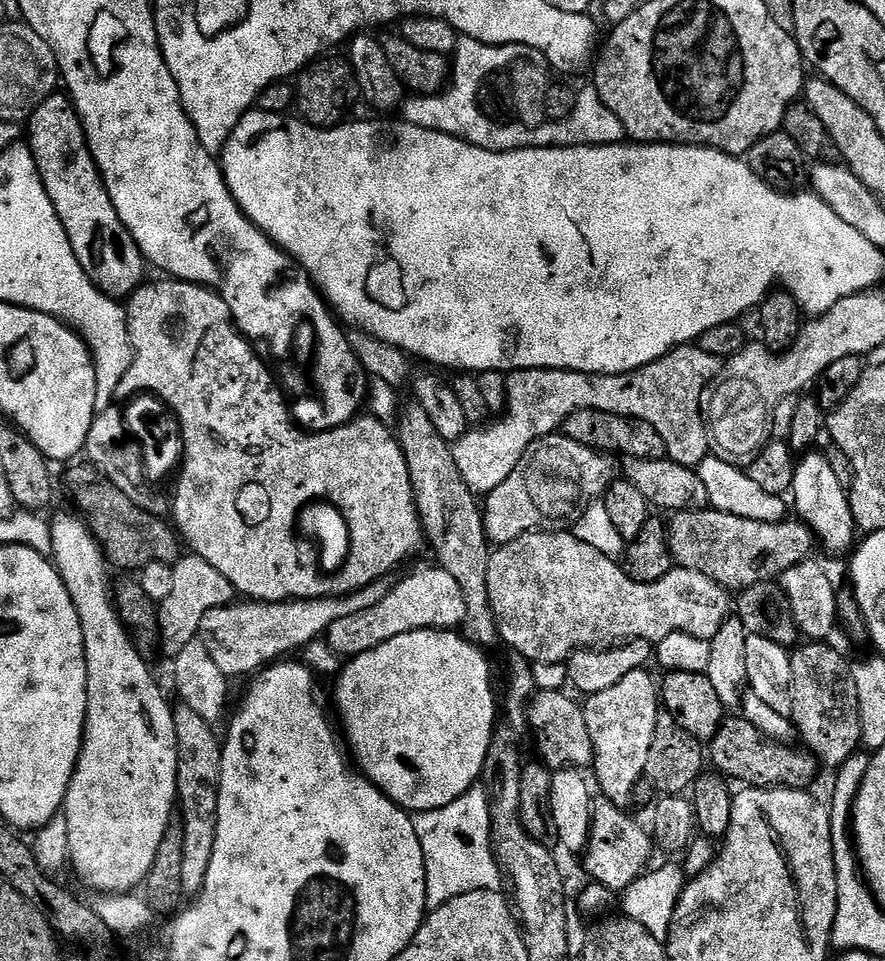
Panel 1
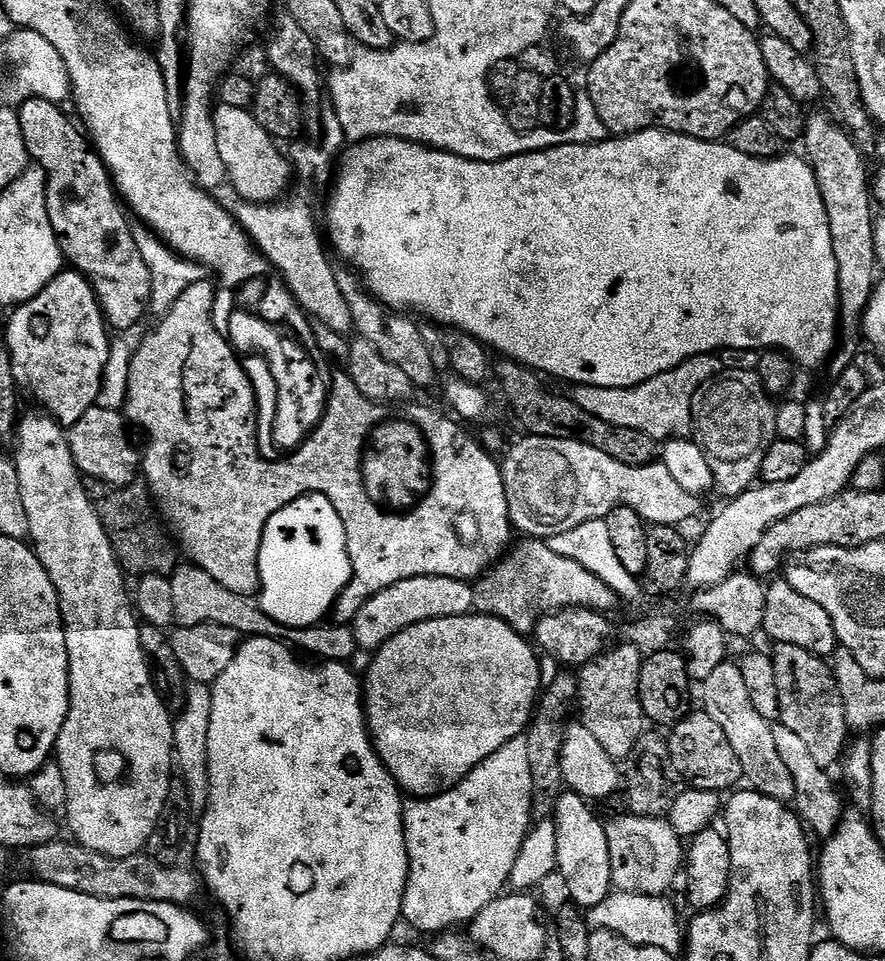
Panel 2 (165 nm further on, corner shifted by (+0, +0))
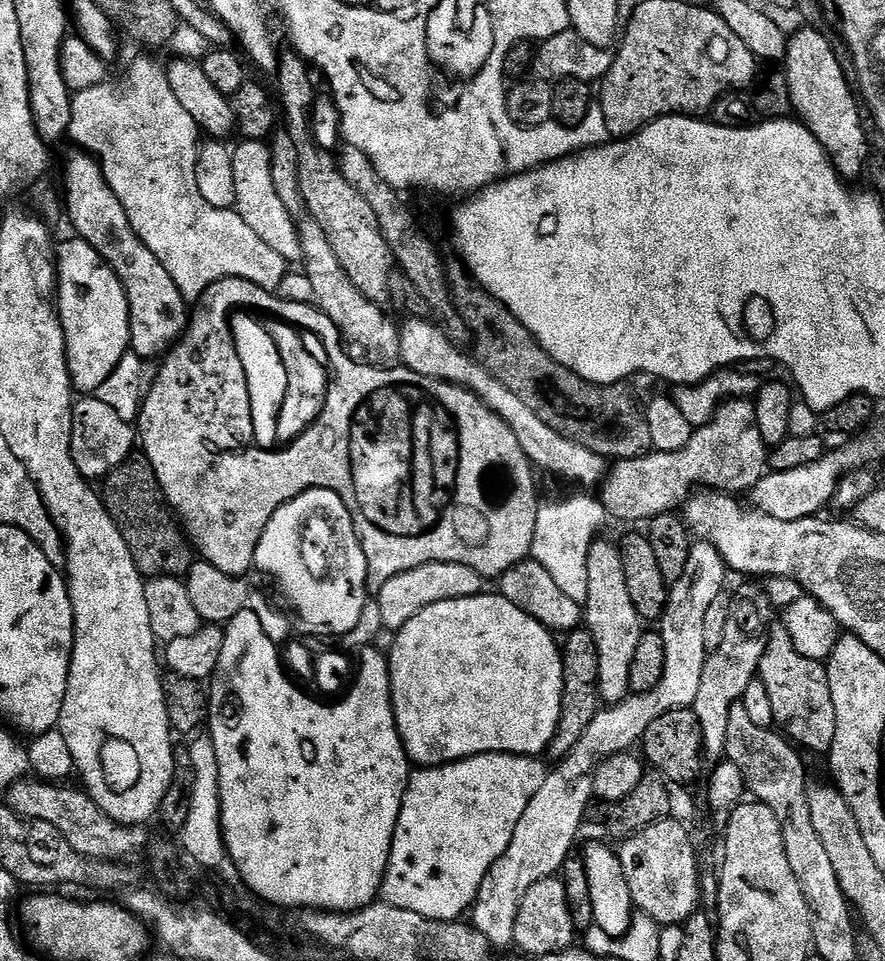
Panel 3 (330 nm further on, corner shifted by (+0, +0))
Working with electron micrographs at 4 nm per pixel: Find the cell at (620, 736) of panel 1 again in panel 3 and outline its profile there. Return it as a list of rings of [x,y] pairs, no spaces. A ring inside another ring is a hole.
[[[605,538],[597,539],[588,555],[588,600],[582,605],[582,620],[588,633],[594,638],[598,646],[598,686],[600,699],[605,705],[611,706],[625,700],[630,694],[636,655],[642,637],[642,621],[638,610],[634,610],[634,602],[630,602],[630,590],[626,590],[626,570],[622,570],[622,554],[615,543]]]

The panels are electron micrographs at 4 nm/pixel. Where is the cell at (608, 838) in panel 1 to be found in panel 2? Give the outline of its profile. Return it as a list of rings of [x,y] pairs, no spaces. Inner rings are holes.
[[[636,815],[617,816],[607,825],[615,891],[664,896],[682,876],[686,844],[667,819]]]

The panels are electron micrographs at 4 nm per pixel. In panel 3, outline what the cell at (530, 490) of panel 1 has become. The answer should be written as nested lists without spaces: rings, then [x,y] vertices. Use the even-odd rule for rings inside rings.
[[[736,398],[731,402],[721,404],[720,409],[716,411],[715,418],[709,424],[695,429],[690,442],[681,452],[653,450],[640,460],[613,463],[602,481],[602,489],[604,488],[602,503],[609,517],[616,519],[617,516],[620,520],[647,522],[654,516],[663,516],[679,509],[697,486],[704,490],[715,490],[729,494],[741,494],[740,492],[744,491],[747,493],[755,488],[759,480],[766,475],[769,451],[769,445],[765,444],[762,434],[756,429],[755,403],[744,398]]]

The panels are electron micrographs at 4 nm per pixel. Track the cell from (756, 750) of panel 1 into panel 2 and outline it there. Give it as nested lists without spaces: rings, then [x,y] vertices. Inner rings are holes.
[[[693,710],[685,720],[677,720],[671,725],[672,736],[667,737],[668,749],[672,752],[677,773],[685,781],[688,779],[687,783],[693,789],[724,794],[735,789],[739,785],[736,783],[743,781],[746,775],[738,754],[727,740],[727,730],[723,723],[711,711],[708,712]]]

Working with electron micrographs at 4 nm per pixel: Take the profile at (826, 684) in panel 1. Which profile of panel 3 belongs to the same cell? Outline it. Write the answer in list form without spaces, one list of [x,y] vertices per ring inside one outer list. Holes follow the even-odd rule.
[[[782,622],[773,623],[769,627],[766,642],[758,668],[758,679],[766,686],[770,696],[776,724],[799,747],[804,746],[822,756],[827,755],[835,740],[837,718],[826,666],[821,661],[799,655]]]

